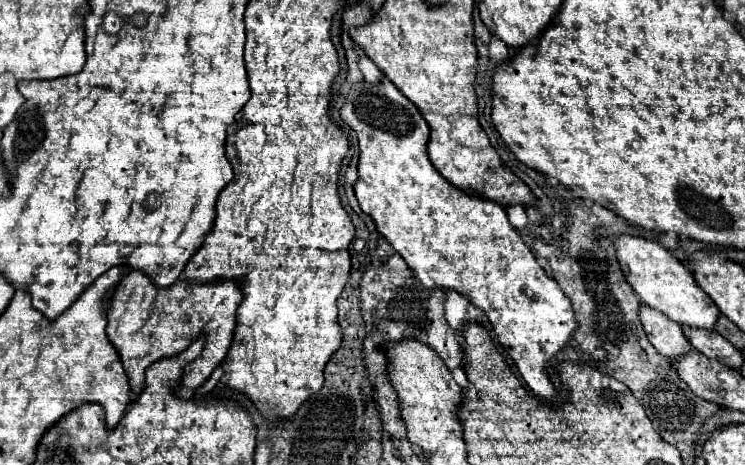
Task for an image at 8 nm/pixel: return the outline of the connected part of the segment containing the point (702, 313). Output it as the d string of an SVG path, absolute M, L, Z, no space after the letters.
M620 235L620 237L616 237L614 245L616 245L618 263L626 275L626 281L632 285L634 293L638 295L638 299L644 305L664 313L668 319L676 321L684 329L696 327L696 329L712 331L716 327L720 309L698 287L692 273L670 251L666 251L656 241L650 241L644 237L634 237L634 235Z

